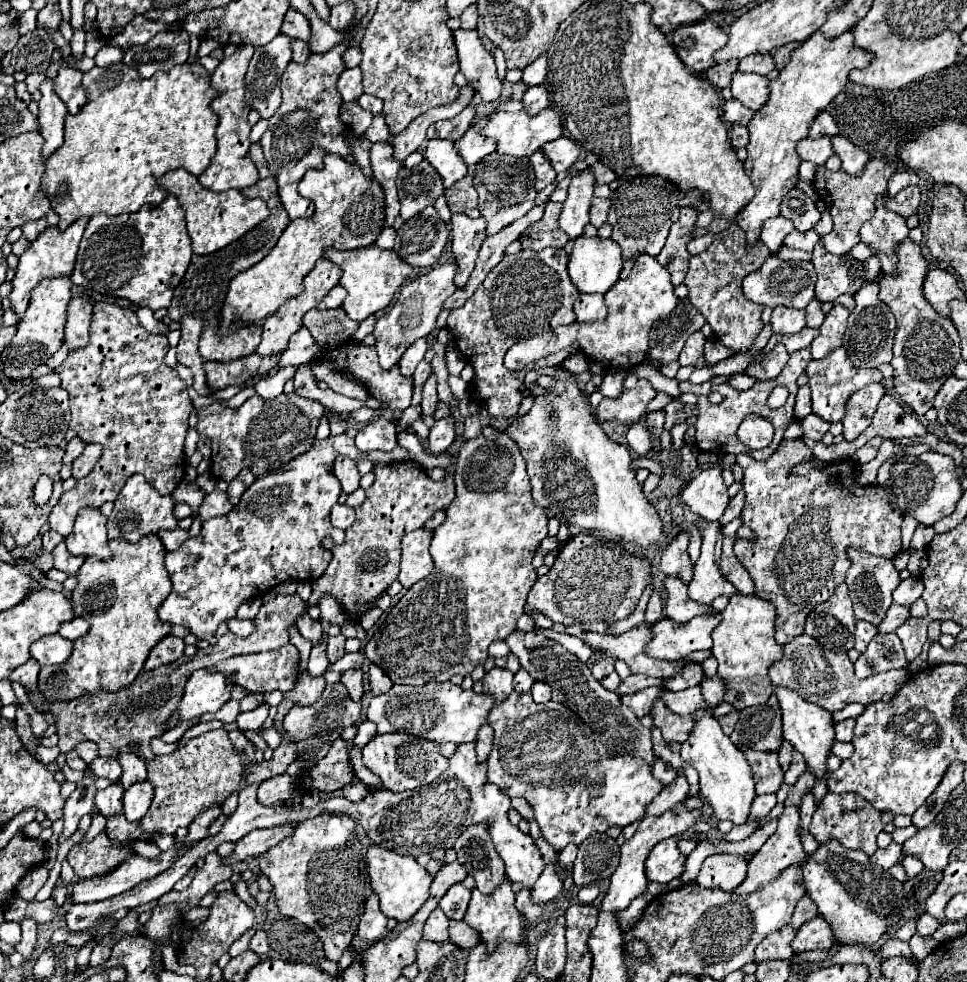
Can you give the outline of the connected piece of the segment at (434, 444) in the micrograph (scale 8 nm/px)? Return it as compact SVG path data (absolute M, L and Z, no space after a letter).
M454 416L440 418L434 422L428 438L428 446L432 454L442 454L454 442Z

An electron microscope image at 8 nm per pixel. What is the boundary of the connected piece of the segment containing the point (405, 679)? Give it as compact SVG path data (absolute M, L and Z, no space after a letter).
M480 432L474 440L466 440L458 450L454 478L454 502L446 510L446 520L434 530L430 544L434 570L400 598L364 648L366 658L378 664L394 684L446 682L454 674L466 676L484 664L488 646L516 630L516 622L524 614L526 596L538 578L532 558L538 544L548 536L548 514L542 506L534 504L524 458L508 434L500 432L496 440L488 440Z

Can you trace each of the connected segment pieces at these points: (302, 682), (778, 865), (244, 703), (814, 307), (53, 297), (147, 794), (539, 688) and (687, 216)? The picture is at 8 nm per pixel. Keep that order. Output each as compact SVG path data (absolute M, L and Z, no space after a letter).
M302 672L300 676L296 676L294 690L286 692L284 698L294 700L300 706L310 706L322 696L324 686L326 686L326 680L322 676L310 676L308 672Z
M786 808L780 816L778 830L766 840L760 852L748 862L744 882L734 890L736 894L752 894L770 880L778 878L782 870L800 862L806 856L798 838L798 808Z
M249 693L240 701L240 710L241 712L253 710L262 704L264 704L263 694Z
M814 298L806 308L806 326L808 328L820 328L822 320L824 320L824 312L820 310L820 302Z
M52 278L42 280L30 296L30 306L22 320L18 322L18 332L2 352L2 364L6 378L22 380L28 378L30 372L44 364L64 342L64 322L66 322L66 306L70 302L70 278Z
M148 780L130 786L124 792L124 816L126 816L126 820L130 820L130 822L140 820L146 814L146 810L150 808L152 798L154 798L154 786Z
M534 682L532 696L534 696L534 702L548 702L552 696L552 688L546 682Z
M690 206L682 208L678 222L674 222L672 228L670 228L670 234L668 234L668 240L662 248L662 252L656 256L656 260L672 274L674 286L682 284L684 278L686 278L688 260L690 260L686 246L692 240L690 230L696 224L696 216L698 216L698 212L694 208L690 208Z

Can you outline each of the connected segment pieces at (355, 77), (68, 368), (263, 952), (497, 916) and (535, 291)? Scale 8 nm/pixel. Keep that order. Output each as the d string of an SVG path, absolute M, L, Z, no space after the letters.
M359 67L344 71L338 80L338 92L342 94L344 102L358 100L362 96L362 72Z
M96 302L90 324L90 346L68 354L68 358L58 368L54 368L54 372L62 380L62 388L66 388L70 394L70 428L74 428L78 438L82 438L84 442L100 442L104 446L104 452L96 462L94 470L86 478L78 480L72 490L64 492L62 500L54 506L50 514L50 528L56 530L60 536L66 538L72 532L78 510L86 506L100 508L104 502L116 500L122 486L132 474L142 472L160 494L172 494L174 488L184 480L184 436L188 430L188 416L192 412L192 404L184 380L178 376L176 370L164 364L168 348L170 346L166 336L148 334L130 308L120 308L108 302Z
M258 930L258 932L254 934L254 938L252 938L252 942L250 942L250 950L256 952L262 960L268 958L270 948L268 948L268 938L266 938L266 932L264 932L264 930Z
M504 880L504 884L498 886L492 896L484 896L482 892L472 890L472 900L468 904L464 920L474 930L478 930L480 940L486 944L486 948L488 948L490 954L494 954L494 950L498 948L500 942L514 942L514 944L526 942L526 928L524 928L526 924L522 920L522 914L514 906L514 892L512 892L508 880Z
M544 248L540 252L522 250L514 256L504 256L502 262L488 272L472 298L448 314L448 330L454 336L456 348L476 370L476 378L472 380L474 396L482 400L494 418L516 416L522 402L518 388L524 384L526 372L543 366L540 359L522 370L506 370L502 358L508 346L520 338L576 322L572 304L580 292L570 282L566 264L568 256L564 248Z

